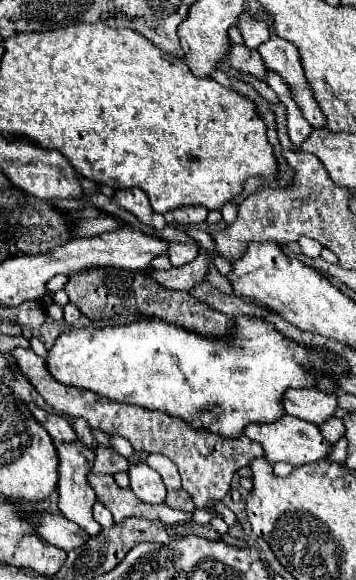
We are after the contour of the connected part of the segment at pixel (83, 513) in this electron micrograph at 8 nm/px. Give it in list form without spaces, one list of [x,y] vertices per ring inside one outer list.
[[[69,442],[69,444],[59,444],[57,446],[59,452],[59,482],[57,482],[57,490],[59,490],[59,510],[65,518],[73,520],[75,524],[79,524],[85,532],[89,532],[91,536],[99,534],[103,528],[93,520],[91,516],[91,508],[97,502],[93,488],[87,482],[87,474],[91,472],[91,466],[95,462],[95,450],[83,446],[81,442]]]

